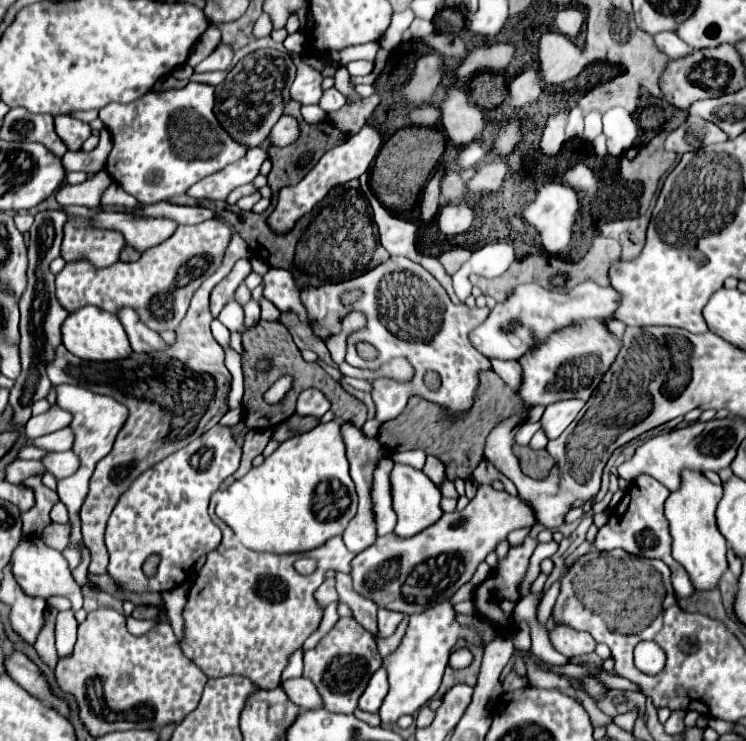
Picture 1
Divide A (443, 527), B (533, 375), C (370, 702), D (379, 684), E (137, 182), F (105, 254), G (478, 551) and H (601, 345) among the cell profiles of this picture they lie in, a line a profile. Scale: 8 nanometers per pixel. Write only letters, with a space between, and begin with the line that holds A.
A G
B H
C D
E
F

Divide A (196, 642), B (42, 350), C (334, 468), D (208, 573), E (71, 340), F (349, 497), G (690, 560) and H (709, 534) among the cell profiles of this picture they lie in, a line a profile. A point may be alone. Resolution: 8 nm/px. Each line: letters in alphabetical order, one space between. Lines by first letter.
A D
B
C F
E
G H

